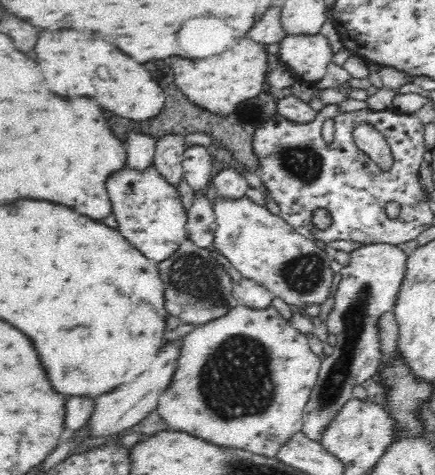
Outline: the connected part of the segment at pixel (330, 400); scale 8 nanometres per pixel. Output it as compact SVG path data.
M392 242L369 243L350 252L349 263L340 270L341 280L333 294L335 303L326 320L328 333L336 335L337 341L333 353L322 362L318 380L304 408L303 431L308 438L319 441L322 428L353 397L351 390L380 372L384 362L380 321L397 307L408 258L409 254Z

